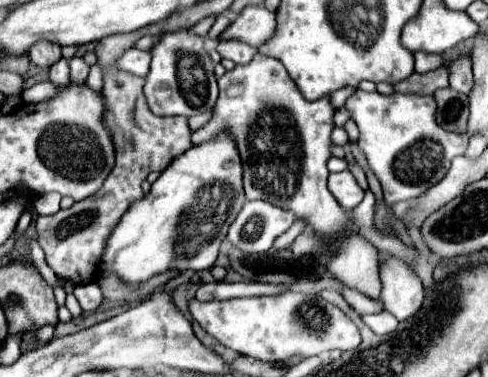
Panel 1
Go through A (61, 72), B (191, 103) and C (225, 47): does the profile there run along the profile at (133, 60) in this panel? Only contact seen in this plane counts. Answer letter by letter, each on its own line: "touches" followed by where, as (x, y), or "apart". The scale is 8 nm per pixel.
A: apart
B: touches (149, 63)
C: apart

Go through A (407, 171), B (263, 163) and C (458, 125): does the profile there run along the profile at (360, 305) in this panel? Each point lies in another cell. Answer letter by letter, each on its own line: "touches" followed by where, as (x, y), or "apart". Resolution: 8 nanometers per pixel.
A: apart
B: touches (360, 292)
C: apart

